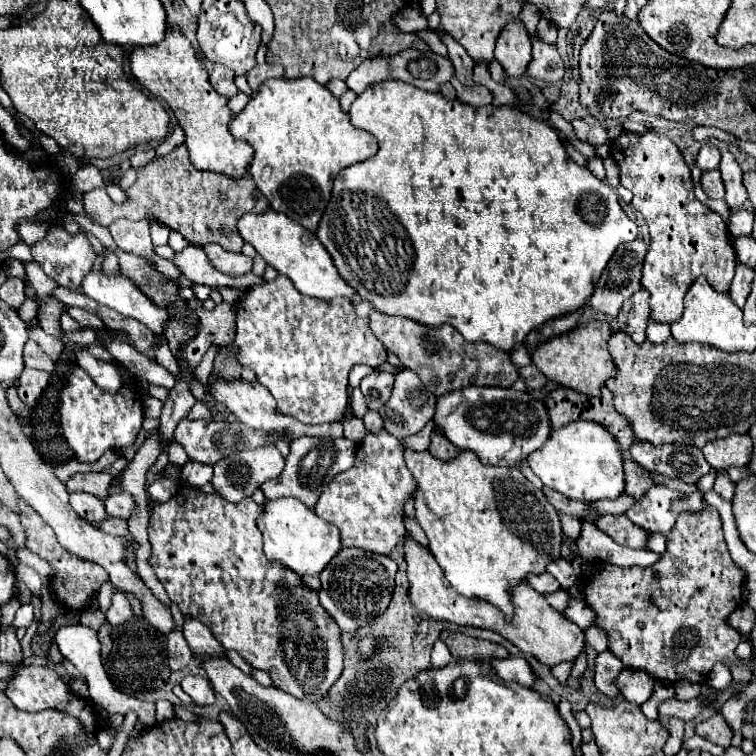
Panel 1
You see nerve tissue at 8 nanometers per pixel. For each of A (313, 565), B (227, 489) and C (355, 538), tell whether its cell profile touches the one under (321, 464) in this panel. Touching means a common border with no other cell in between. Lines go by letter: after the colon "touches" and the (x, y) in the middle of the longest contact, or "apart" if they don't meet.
A: touches (292, 497)
B: touches (276, 476)
C: touches (335, 475)

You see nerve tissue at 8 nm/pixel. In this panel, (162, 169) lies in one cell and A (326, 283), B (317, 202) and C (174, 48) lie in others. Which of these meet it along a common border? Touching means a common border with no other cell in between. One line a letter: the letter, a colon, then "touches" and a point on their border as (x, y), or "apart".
A: touches (242, 216)
B: touches (259, 189)
C: touches (208, 170)

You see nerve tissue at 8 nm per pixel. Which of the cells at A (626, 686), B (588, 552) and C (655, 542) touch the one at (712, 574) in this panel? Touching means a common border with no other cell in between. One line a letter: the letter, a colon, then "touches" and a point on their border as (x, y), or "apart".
A: touches (644, 671)
B: touches (626, 566)
C: touches (665, 544)

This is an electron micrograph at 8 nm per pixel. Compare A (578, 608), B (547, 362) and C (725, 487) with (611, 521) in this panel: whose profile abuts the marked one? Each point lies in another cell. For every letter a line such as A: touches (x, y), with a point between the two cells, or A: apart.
A: apart
B: apart
C: apart

